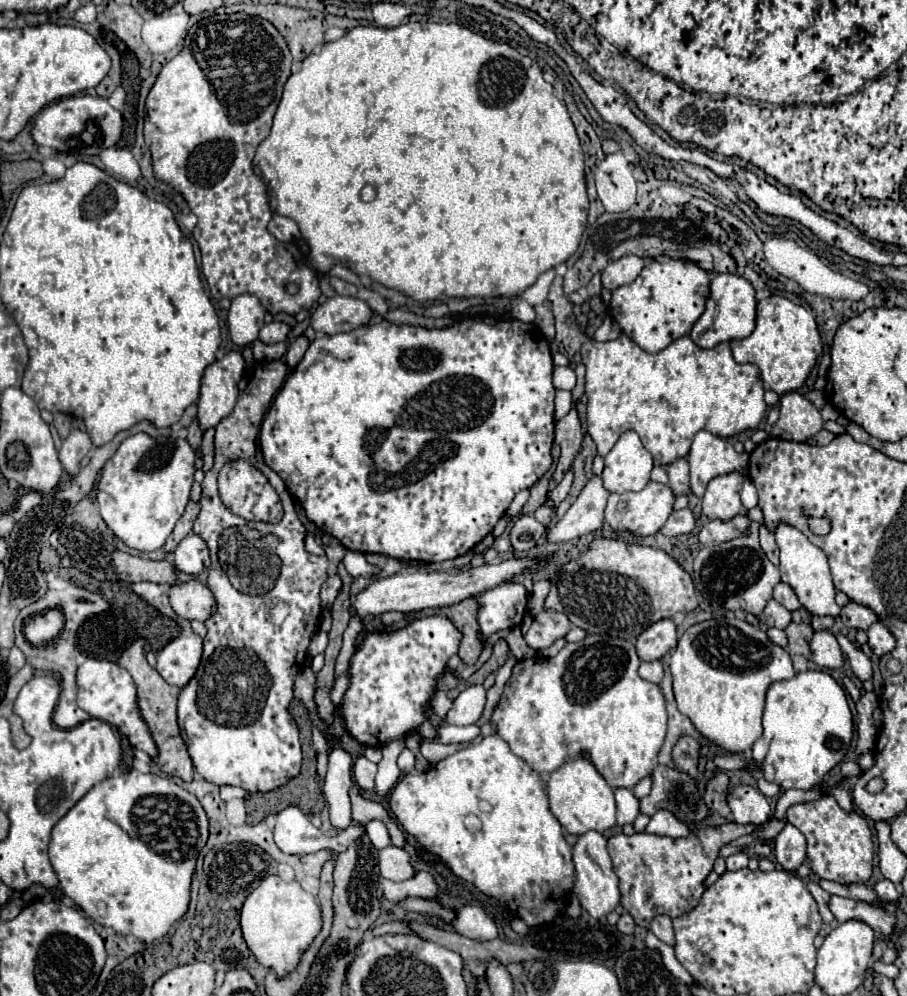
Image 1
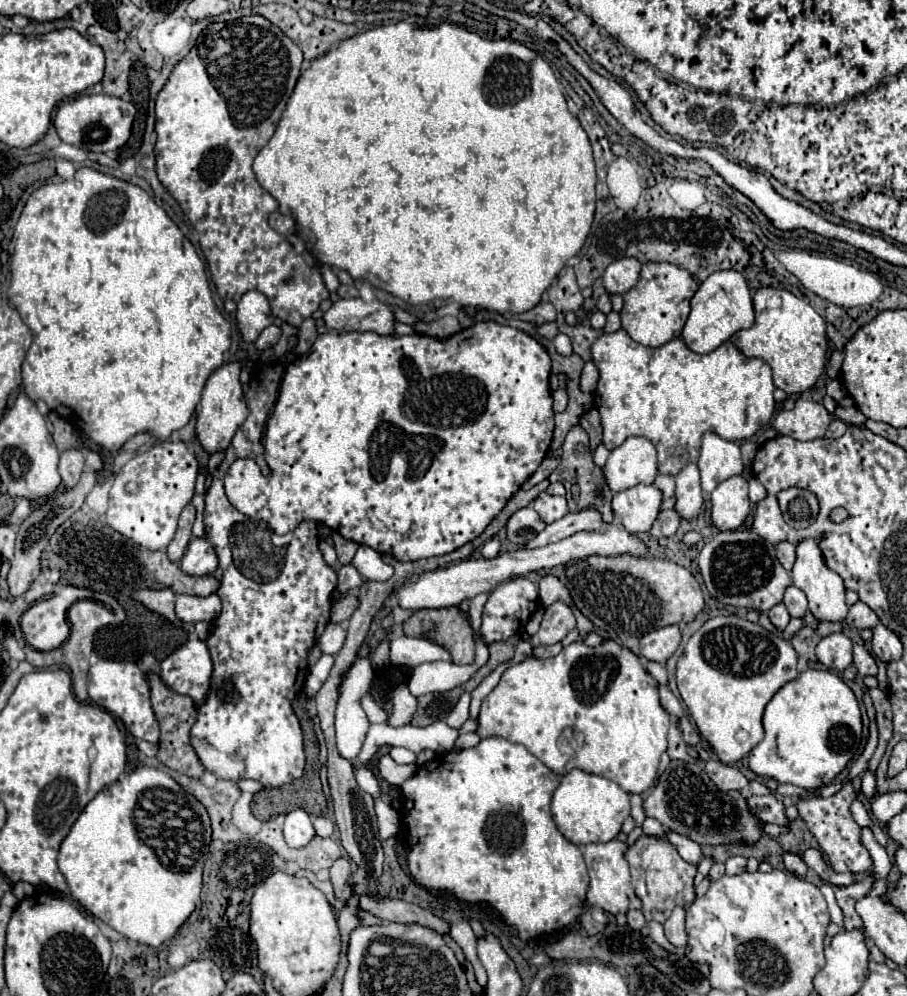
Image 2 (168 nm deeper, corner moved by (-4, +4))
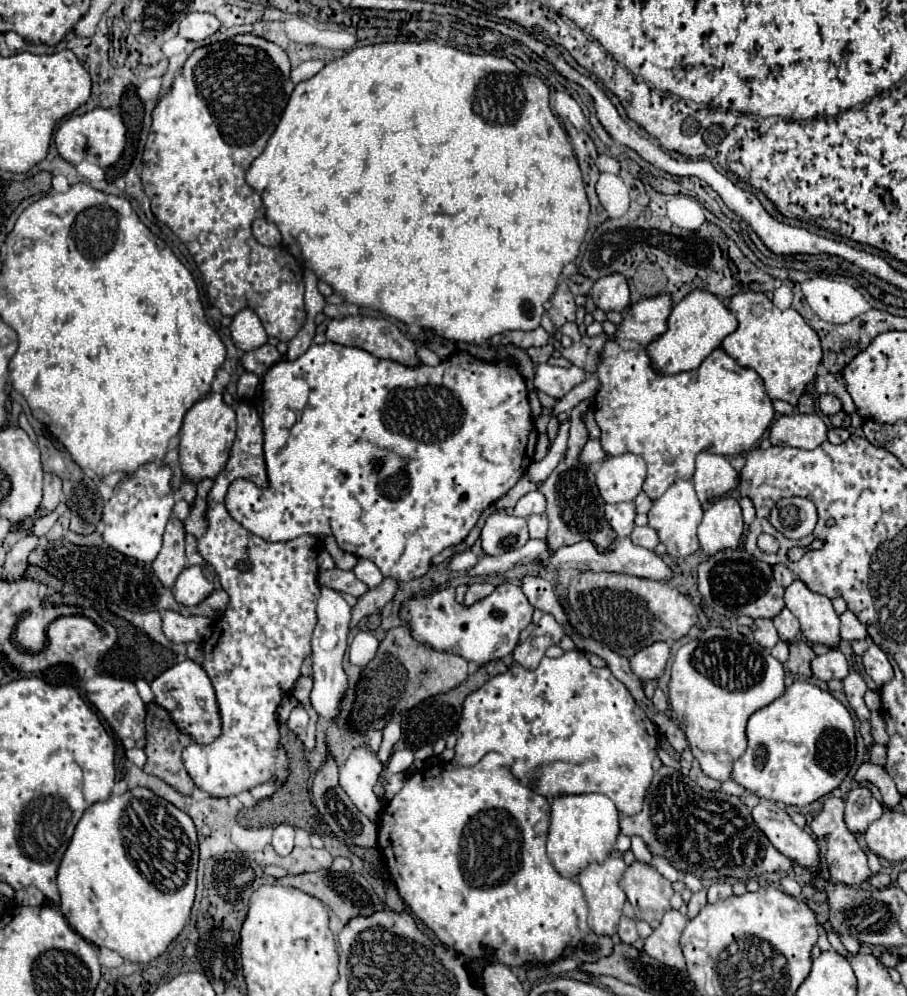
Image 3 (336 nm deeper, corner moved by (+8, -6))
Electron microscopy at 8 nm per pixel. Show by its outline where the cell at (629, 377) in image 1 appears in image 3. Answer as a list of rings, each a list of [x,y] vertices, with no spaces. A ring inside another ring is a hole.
[[[614,340],[606,342],[602,352],[602,364],[598,368],[600,390],[596,394],[596,422],[602,430],[602,448],[608,456],[620,456],[632,452],[644,458],[648,466],[648,476],[642,490],[650,500],[660,498],[664,490],[678,478],[690,480],[694,476],[694,460],[700,452],[710,448],[712,454],[736,456],[748,452],[766,432],[774,420],[774,406],[764,390],[762,378],[750,370],[738,366],[722,348],[716,348],[696,370],[660,376],[652,370],[646,350],[622,350]]]

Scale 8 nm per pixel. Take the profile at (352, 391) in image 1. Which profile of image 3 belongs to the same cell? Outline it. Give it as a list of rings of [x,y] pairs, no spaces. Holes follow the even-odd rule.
[[[324,342],[324,344],[312,344],[296,360],[276,362],[264,374],[262,388],[264,388],[264,400],[262,400],[264,452],[266,452],[266,470],[270,470],[268,480],[272,480],[272,482],[266,488],[258,488],[256,484],[252,484],[248,480],[232,482],[232,486],[228,488],[228,498],[226,498],[226,506],[228,506],[228,512],[232,518],[242,524],[246,530],[252,534],[258,534],[260,538],[264,538],[268,542],[286,542],[286,540],[292,540],[292,538],[298,538],[304,534],[316,534],[316,536],[330,536],[332,534],[344,552],[350,552],[358,558],[372,560],[384,576],[390,576],[394,580],[408,582],[412,578],[424,576],[430,570],[432,558],[436,554],[440,554],[444,548],[460,544],[468,536],[468,532],[474,528],[480,514],[490,504],[494,504],[498,498],[502,498],[522,478],[522,474],[532,464],[534,442],[536,442],[538,434],[534,432],[532,416],[528,418],[530,406],[528,406],[528,392],[526,392],[524,378],[508,362],[490,364],[490,362],[476,360],[466,352],[456,352],[446,362],[442,362],[438,366],[420,364],[420,366],[408,370],[406,366],[400,366],[398,362],[392,362],[392,360],[376,360],[376,356],[368,354],[366,350],[354,348],[354,346],[340,346],[334,342]],[[358,438],[360,438],[362,446],[364,446],[364,442],[374,444],[374,460],[372,462],[366,462],[366,458],[362,458],[356,452]]]

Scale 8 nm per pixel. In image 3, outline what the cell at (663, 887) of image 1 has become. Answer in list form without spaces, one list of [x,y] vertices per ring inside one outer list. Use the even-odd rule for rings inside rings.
[[[634,862],[628,866],[620,886],[634,906],[636,918],[646,920],[652,928],[656,928],[670,910],[670,898],[674,894],[672,884],[648,864]]]

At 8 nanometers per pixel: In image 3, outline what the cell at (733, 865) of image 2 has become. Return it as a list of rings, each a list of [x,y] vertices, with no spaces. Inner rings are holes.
[[[716,882],[708,888],[708,902],[710,904],[714,904],[718,900],[724,900],[728,896],[732,896],[732,886],[726,884],[726,882]]]

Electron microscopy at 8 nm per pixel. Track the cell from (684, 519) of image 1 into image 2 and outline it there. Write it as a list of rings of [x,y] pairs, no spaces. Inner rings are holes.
[[[662,510],[660,516],[658,516],[658,520],[654,522],[650,534],[656,536],[656,538],[660,538],[660,534],[662,534],[662,536],[672,536],[672,534],[678,530],[680,520],[682,520],[682,518],[678,516],[676,510]]]

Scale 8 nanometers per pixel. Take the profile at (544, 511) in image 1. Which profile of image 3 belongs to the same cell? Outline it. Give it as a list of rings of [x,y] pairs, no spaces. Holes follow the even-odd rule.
[[[536,514],[528,518],[528,530],[530,530],[530,538],[546,538],[548,532],[548,518],[546,514]]]

